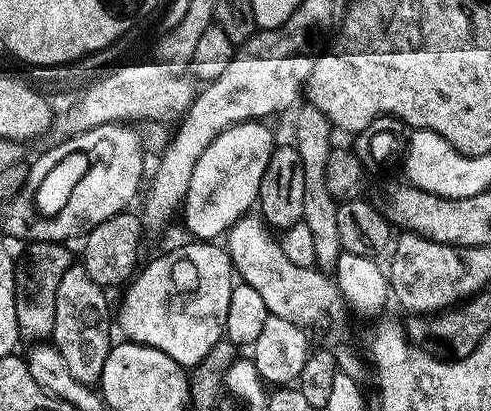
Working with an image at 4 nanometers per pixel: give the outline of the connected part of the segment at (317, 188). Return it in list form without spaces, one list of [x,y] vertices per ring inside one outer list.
[[[312,105],[303,107],[296,112],[296,114],[298,113],[297,120],[293,123],[293,135],[297,138],[295,146],[303,161],[303,177],[305,178],[301,218],[307,225],[307,229],[311,229],[311,238],[315,245],[316,270],[333,273],[343,250],[339,241],[339,217],[337,216],[339,204],[337,200],[331,197],[325,180],[327,157],[335,149],[335,143],[333,143],[335,128],[319,108]]]

